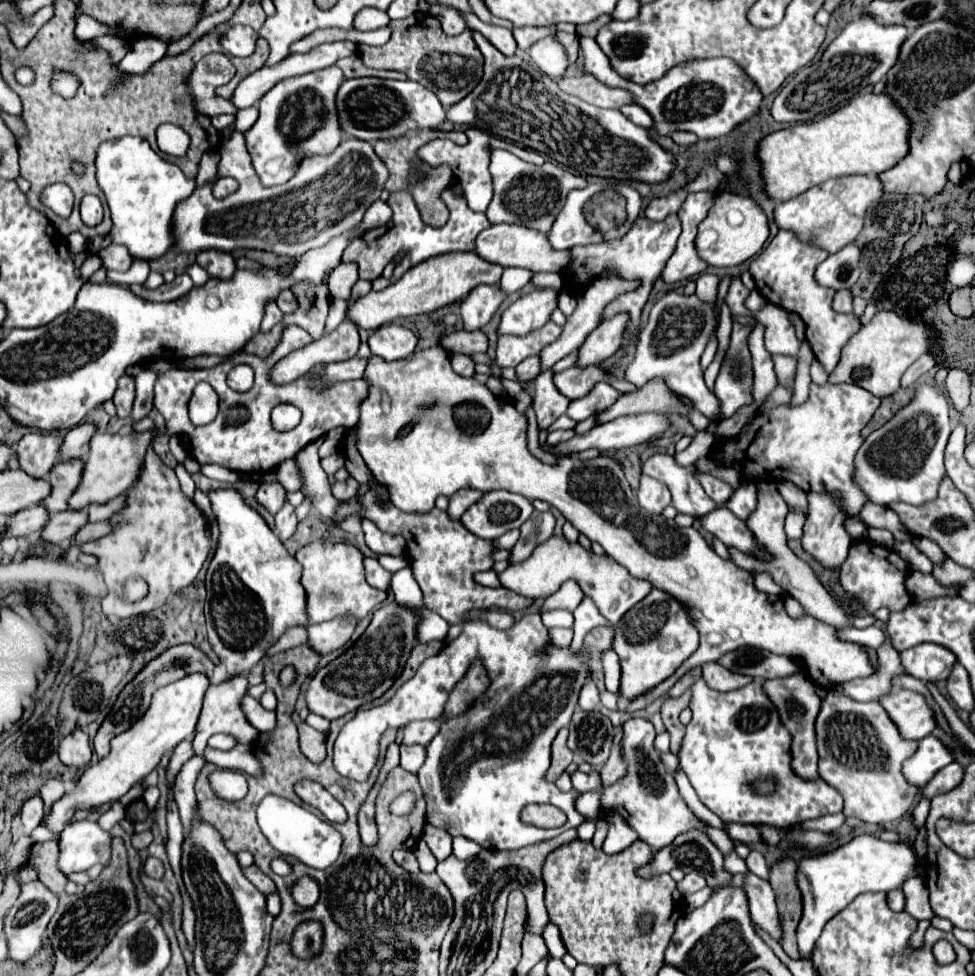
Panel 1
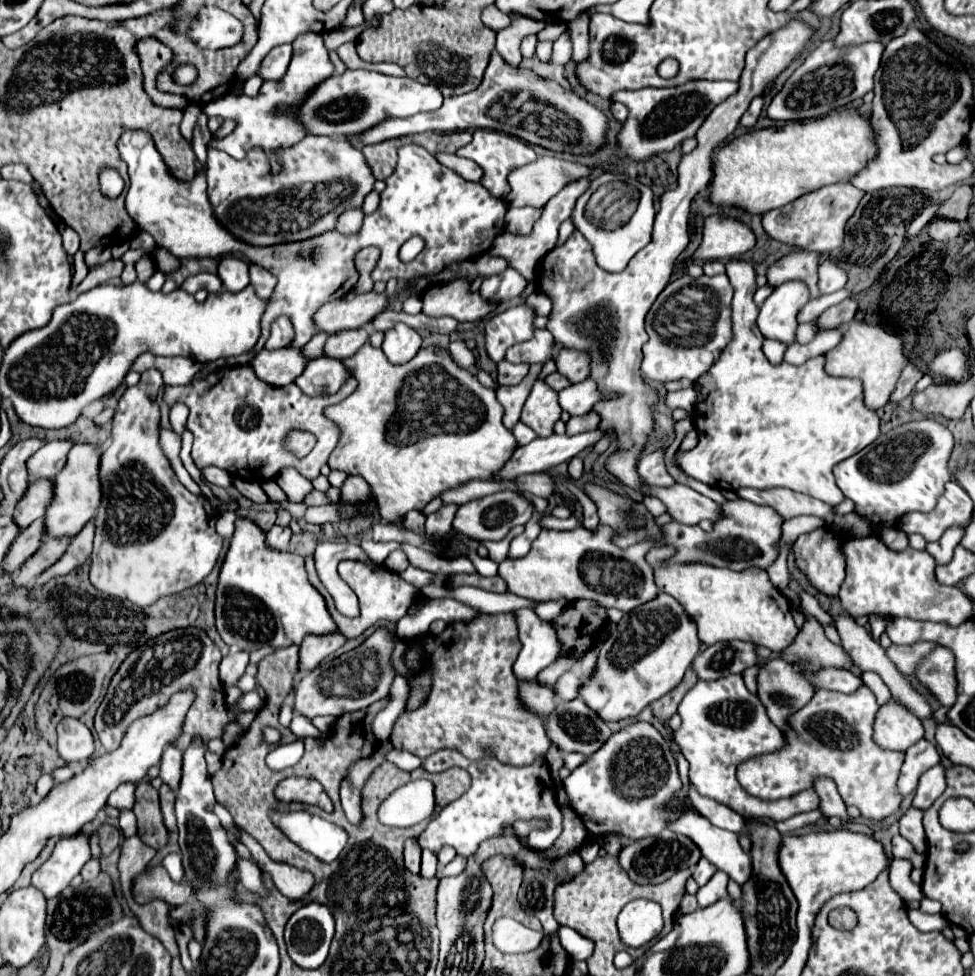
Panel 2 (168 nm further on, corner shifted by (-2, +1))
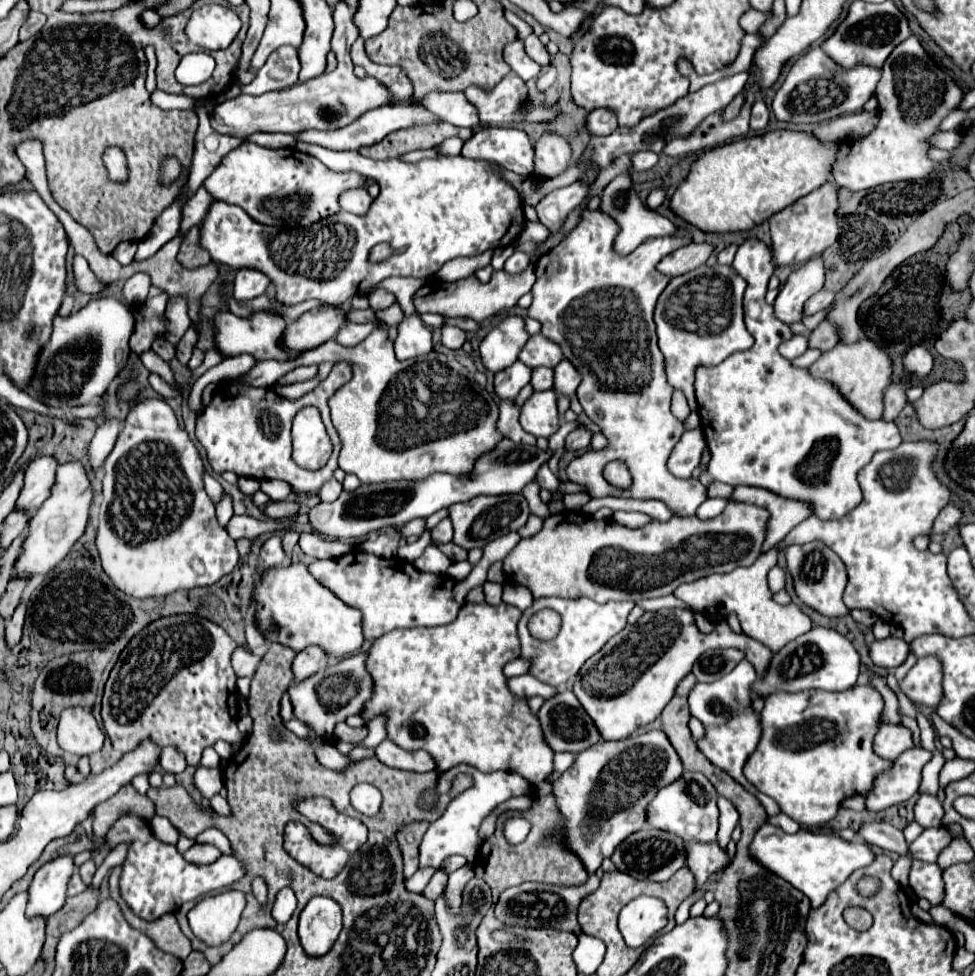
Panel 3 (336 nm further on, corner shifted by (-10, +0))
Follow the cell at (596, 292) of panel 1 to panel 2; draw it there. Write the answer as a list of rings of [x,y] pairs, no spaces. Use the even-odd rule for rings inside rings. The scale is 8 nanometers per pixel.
[[[535,363],[531,365],[531,371],[527,373],[527,377],[515,385],[515,387],[499,387],[497,389],[497,401],[505,407],[505,417],[503,417],[503,423],[507,429],[513,429],[513,425],[519,421],[521,417],[521,409],[531,393],[531,387],[535,383],[535,379],[539,377],[541,373],[541,363]]]

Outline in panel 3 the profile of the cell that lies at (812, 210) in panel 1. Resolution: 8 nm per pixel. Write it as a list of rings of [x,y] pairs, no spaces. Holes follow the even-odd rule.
[[[833,184],[819,186],[817,190],[805,194],[803,198],[795,200],[791,206],[783,208],[781,212],[769,218],[771,228],[771,252],[773,262],[777,266],[793,266],[819,256],[825,248],[829,248],[839,238],[839,224],[837,224],[837,192]]]

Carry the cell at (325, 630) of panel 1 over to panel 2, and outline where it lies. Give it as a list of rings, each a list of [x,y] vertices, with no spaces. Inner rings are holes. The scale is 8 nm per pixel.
[[[327,633],[327,635],[307,635],[301,643],[301,671],[315,669],[325,657],[335,653],[339,647],[343,647],[347,637],[343,633]]]

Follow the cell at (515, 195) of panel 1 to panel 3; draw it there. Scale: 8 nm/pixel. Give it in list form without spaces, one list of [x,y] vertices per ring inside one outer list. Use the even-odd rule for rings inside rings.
[[[545,132],[535,142],[535,176],[555,178],[567,170],[571,148],[565,138],[555,132]]]

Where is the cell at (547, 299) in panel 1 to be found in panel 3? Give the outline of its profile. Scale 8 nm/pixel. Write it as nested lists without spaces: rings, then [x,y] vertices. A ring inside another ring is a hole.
[[[519,316],[505,318],[481,342],[483,366],[493,374],[509,368],[517,360],[527,338],[529,334],[523,328],[523,318]]]

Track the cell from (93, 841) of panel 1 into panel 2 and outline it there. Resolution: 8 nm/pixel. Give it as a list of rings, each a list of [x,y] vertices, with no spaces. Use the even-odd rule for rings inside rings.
[[[77,833],[71,839],[59,839],[51,857],[33,873],[31,883],[43,891],[47,899],[55,897],[71,883],[89,859],[91,847],[85,833]]]

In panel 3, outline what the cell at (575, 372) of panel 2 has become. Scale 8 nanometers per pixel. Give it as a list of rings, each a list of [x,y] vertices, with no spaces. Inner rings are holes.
[[[561,360],[557,366],[555,366],[555,380],[553,380],[553,390],[557,394],[563,394],[563,396],[573,396],[577,386],[579,386],[579,376],[573,368],[573,364]]]

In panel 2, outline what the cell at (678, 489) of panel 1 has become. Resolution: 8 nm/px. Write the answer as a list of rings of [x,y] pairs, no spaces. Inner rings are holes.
[[[729,261],[727,263],[727,277],[731,281],[731,287],[735,289],[735,295],[733,295],[733,339],[729,341],[729,345],[721,351],[721,357],[717,359],[717,363],[709,369],[709,375],[703,375],[699,379],[701,383],[701,395],[699,395],[699,403],[695,405],[695,413],[693,413],[693,423],[695,423],[695,429],[699,433],[699,443],[695,449],[691,451],[677,451],[675,453],[675,459],[677,459],[677,465],[687,473],[691,475],[693,479],[701,481],[701,483],[707,483],[711,487],[717,487],[717,489],[741,489],[741,487],[753,487],[753,489],[771,489],[771,487],[787,487],[787,489],[793,489],[793,491],[799,491],[799,493],[805,493],[809,497],[815,497],[831,507],[837,507],[845,495],[841,493],[841,489],[837,487],[835,483],[835,477],[833,477],[833,467],[859,453],[861,449],[865,449],[869,443],[873,443],[877,437],[879,437],[879,417],[873,409],[869,409],[863,401],[863,385],[859,379],[839,379],[839,377],[831,377],[825,373],[825,355],[821,357],[815,357],[815,359],[809,359],[807,363],[795,367],[795,365],[787,365],[787,363],[781,363],[781,365],[771,365],[767,361],[767,357],[763,355],[761,351],[761,343],[763,343],[763,335],[761,331],[757,329],[757,315],[759,315],[759,309],[757,305],[753,303],[753,293],[757,291],[757,285],[755,285],[755,271],[753,267],[747,263],[747,261]]]

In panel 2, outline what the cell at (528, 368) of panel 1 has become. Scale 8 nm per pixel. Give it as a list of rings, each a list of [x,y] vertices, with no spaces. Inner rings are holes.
[[[501,361],[497,365],[499,373],[497,373],[497,383],[499,385],[517,385],[527,373],[529,373],[529,365],[525,363],[509,363],[509,361]]]

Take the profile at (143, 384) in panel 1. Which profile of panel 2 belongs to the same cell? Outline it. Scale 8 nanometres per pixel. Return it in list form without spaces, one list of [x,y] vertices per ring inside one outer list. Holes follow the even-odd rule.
[[[149,369],[141,373],[141,381],[135,387],[125,389],[113,417],[111,443],[101,457],[103,501],[101,509],[97,509],[91,583],[95,589],[109,595],[111,599],[127,601],[137,607],[147,607],[163,595],[173,595],[201,583],[211,573],[223,549],[223,539],[215,533],[217,509],[211,507],[207,497],[193,495],[179,483],[169,459],[159,447],[157,393],[161,385],[163,385],[161,373],[157,369]]]

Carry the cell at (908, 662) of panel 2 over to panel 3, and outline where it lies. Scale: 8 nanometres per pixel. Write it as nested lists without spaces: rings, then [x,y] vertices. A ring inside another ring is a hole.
[[[889,636],[885,640],[875,640],[869,646],[869,656],[871,656],[873,664],[893,670],[905,662],[905,658],[909,656],[909,646],[903,638]]]

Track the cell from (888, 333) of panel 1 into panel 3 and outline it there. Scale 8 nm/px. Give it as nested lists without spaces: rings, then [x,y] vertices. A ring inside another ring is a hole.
[[[863,338],[855,344],[837,344],[833,350],[819,356],[815,364],[811,364],[809,374],[813,378],[821,378],[831,382],[841,396],[867,420],[879,420],[883,414],[883,392],[891,384],[891,360],[885,350],[881,350],[875,342]]]

